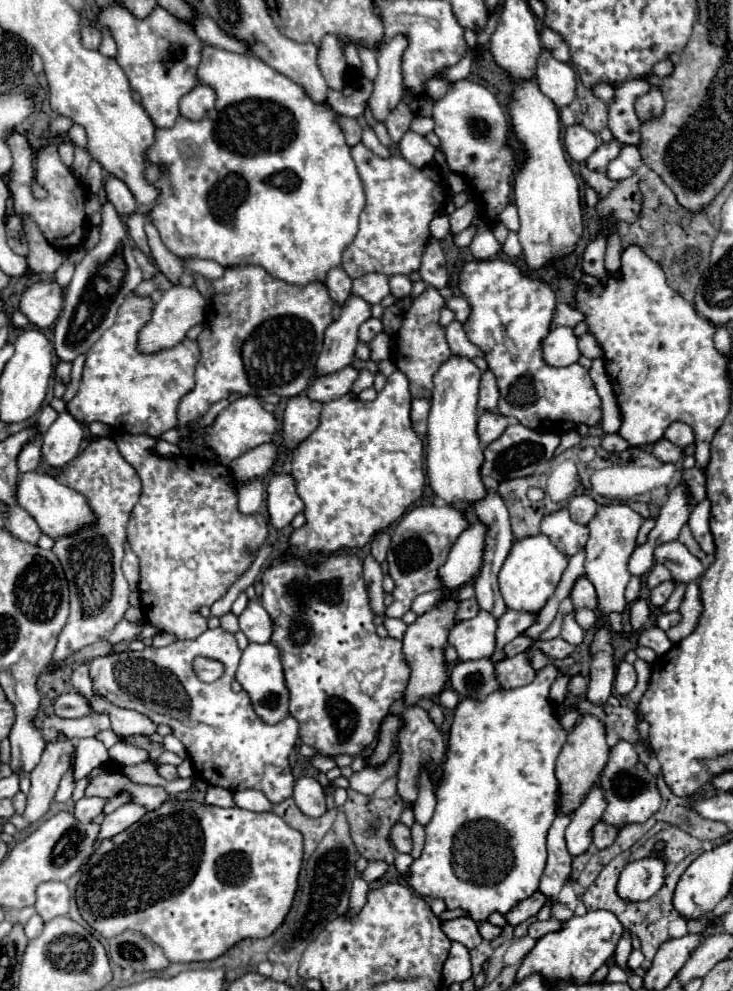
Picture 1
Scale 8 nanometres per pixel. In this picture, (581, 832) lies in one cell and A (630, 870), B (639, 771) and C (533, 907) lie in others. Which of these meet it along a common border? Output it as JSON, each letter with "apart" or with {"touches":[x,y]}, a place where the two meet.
{"A":"apart","B":{"touches":[604,799]},"C":"apart"}

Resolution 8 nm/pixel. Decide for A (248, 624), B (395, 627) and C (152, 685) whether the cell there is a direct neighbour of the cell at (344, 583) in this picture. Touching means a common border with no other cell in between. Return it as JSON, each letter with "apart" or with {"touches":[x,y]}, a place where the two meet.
{"A":{"touches":[270,619]},"B":{"touches":[395,638]},"C":{"touches":[299,726]}}

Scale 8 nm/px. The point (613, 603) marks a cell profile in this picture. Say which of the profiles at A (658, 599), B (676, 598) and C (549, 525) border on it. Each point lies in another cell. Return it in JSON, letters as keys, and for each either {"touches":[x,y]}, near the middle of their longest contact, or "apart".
{"A":"apart","B":"apart","C":{"touches":[588,536]}}

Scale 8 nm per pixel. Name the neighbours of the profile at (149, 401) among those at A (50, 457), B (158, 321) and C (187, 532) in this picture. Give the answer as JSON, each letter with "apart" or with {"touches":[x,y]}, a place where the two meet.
{"A":{"touches":[74,418]},"B":{"touches":[159,349]},"C":{"touches":[136,434]}}

